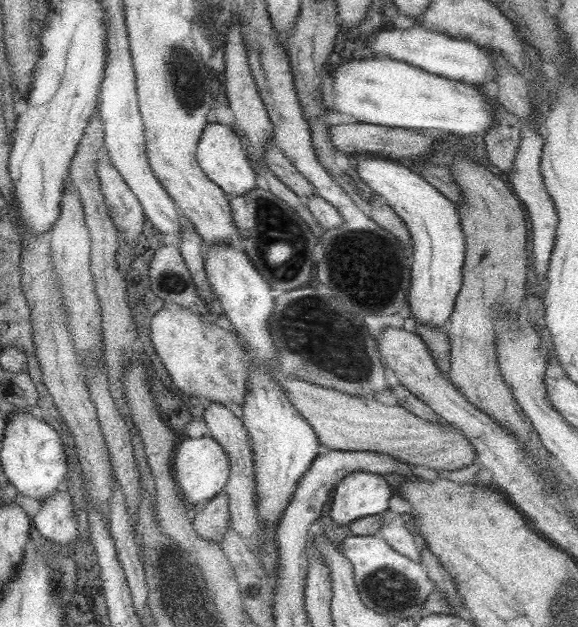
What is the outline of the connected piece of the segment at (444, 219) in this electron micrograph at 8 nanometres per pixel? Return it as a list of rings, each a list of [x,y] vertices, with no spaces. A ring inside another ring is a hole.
[[[383,157],[364,159],[356,165],[355,174],[376,199],[392,209],[407,229],[411,247],[409,290],[404,305],[407,316],[424,327],[441,329],[452,313],[461,286],[464,238],[457,205],[412,173],[401,161]]]

